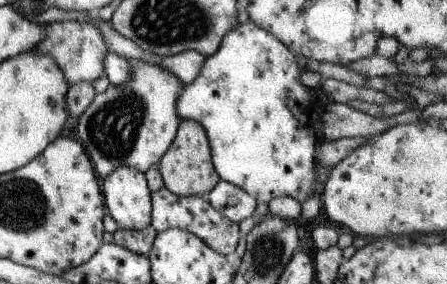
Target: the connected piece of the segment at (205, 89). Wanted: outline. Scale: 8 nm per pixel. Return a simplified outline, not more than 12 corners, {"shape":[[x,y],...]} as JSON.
{"shape":[[251,21],[182,84],[220,180],[314,191],[323,108]]}

